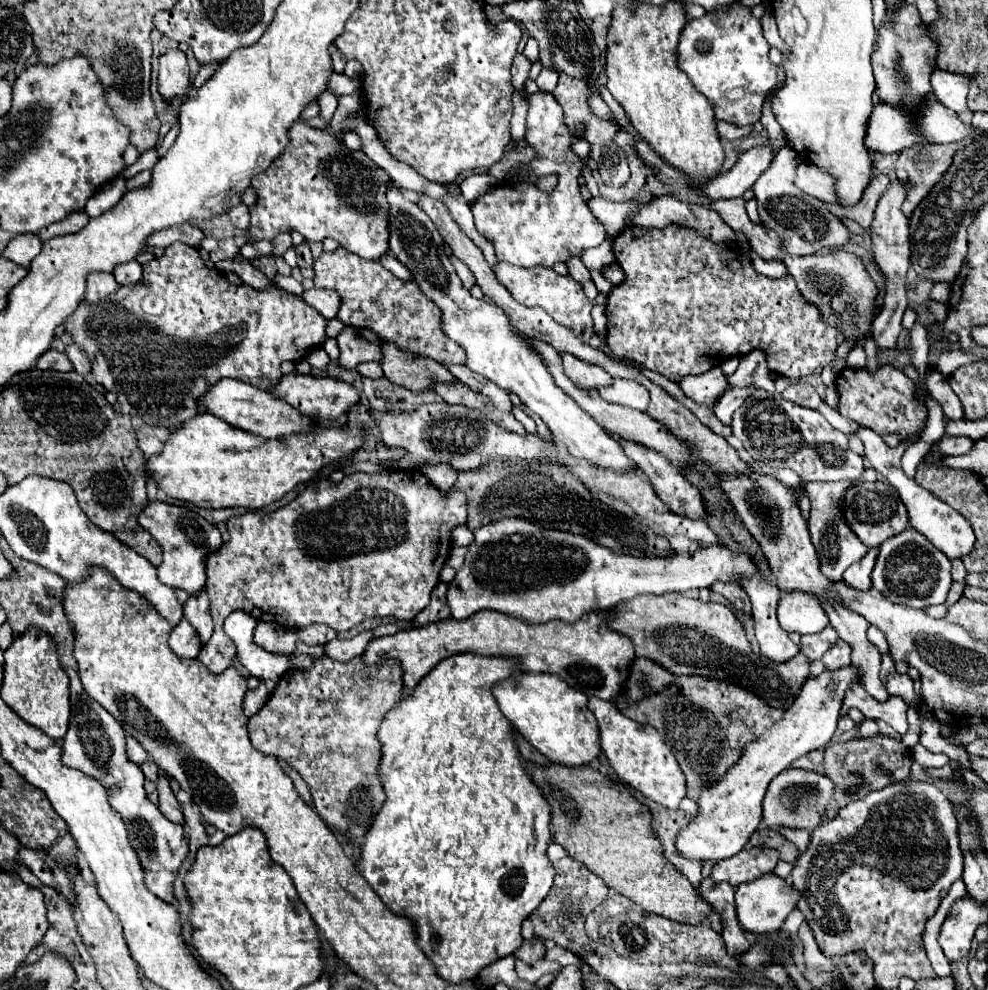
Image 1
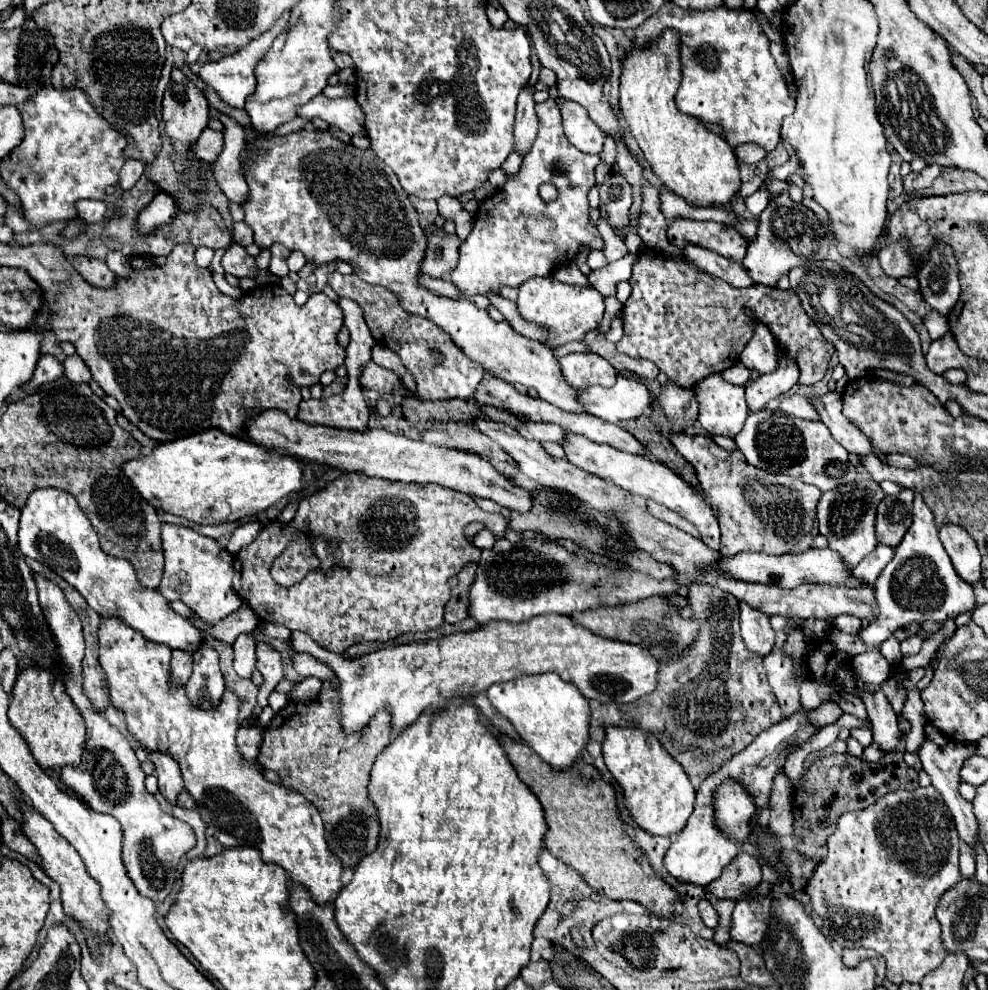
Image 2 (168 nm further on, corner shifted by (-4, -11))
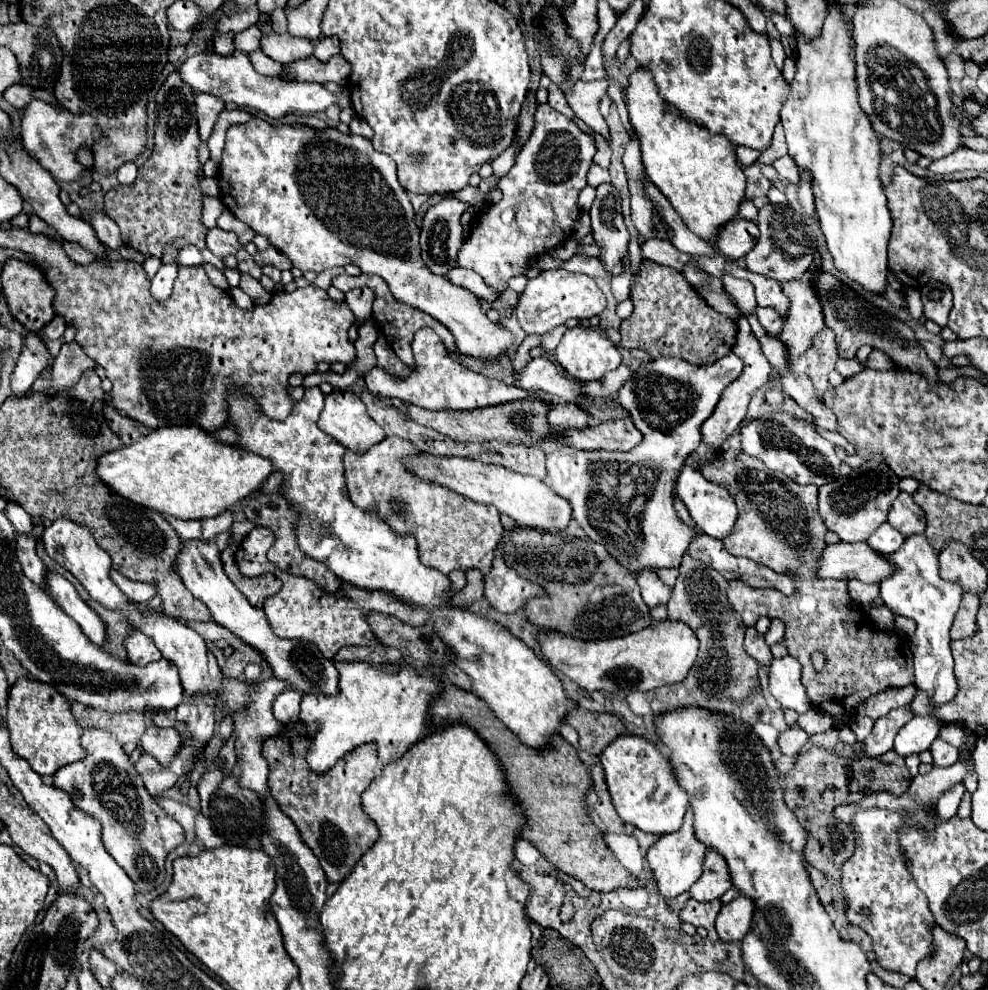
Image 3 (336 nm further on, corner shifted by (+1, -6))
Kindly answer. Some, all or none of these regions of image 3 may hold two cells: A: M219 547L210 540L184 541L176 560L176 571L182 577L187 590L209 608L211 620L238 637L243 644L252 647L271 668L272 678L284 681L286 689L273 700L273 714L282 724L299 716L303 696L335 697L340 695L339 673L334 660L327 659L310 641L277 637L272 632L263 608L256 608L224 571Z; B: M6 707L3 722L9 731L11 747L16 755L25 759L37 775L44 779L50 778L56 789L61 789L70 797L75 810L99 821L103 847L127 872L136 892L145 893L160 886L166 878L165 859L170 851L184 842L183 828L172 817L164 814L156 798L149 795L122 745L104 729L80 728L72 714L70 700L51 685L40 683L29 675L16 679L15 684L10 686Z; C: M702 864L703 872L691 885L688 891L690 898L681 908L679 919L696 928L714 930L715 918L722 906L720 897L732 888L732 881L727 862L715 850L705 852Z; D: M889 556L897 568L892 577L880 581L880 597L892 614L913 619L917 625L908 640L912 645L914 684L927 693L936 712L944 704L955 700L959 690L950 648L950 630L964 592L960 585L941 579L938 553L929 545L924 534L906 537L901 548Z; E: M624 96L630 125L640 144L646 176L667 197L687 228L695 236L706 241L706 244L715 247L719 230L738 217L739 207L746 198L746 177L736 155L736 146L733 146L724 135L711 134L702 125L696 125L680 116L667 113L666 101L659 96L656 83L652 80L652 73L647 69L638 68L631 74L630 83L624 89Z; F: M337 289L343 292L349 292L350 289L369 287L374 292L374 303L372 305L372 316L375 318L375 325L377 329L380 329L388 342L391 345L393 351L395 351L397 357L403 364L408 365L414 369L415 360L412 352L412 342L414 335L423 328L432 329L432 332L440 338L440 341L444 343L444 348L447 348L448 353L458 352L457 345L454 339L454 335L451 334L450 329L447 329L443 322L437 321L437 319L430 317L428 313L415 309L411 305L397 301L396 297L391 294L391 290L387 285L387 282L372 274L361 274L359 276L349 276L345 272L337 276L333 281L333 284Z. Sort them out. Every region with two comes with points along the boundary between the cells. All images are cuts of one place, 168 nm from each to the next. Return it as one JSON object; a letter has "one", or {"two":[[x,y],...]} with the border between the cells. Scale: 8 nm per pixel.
{"A":"one","B":{"two":[[83,729],[79,741],[83,749],[83,757],[62,766],[50,778]]},"C":{"two":[[690,898],[700,901],[712,900],[714,898],[719,899]]},"D":"one","E":"one","F":"one"}

